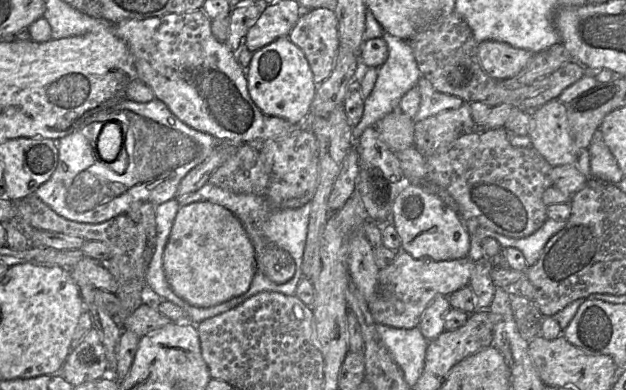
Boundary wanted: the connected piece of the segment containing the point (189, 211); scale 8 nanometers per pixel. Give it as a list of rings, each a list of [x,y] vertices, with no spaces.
[[[208,201],[179,208],[164,249],[163,266],[174,293],[197,307],[215,306],[246,293],[257,270],[255,250],[240,220]]]

